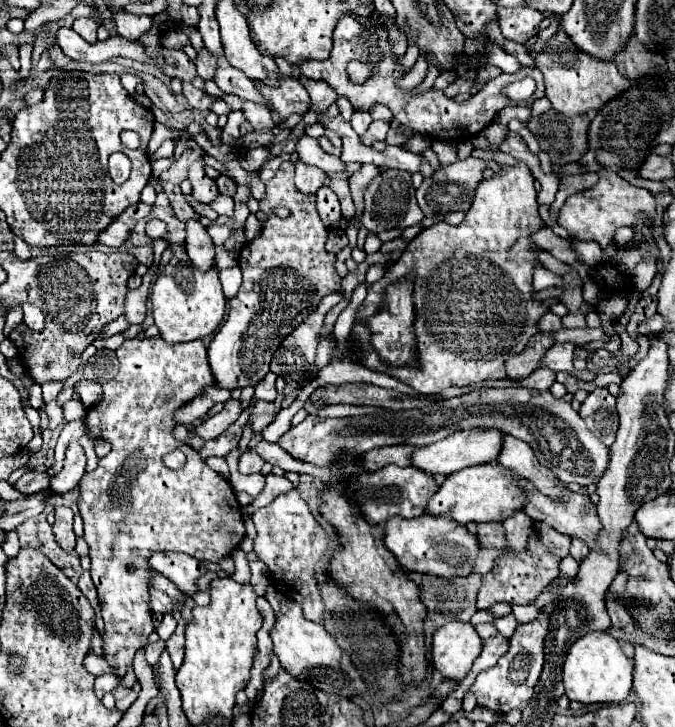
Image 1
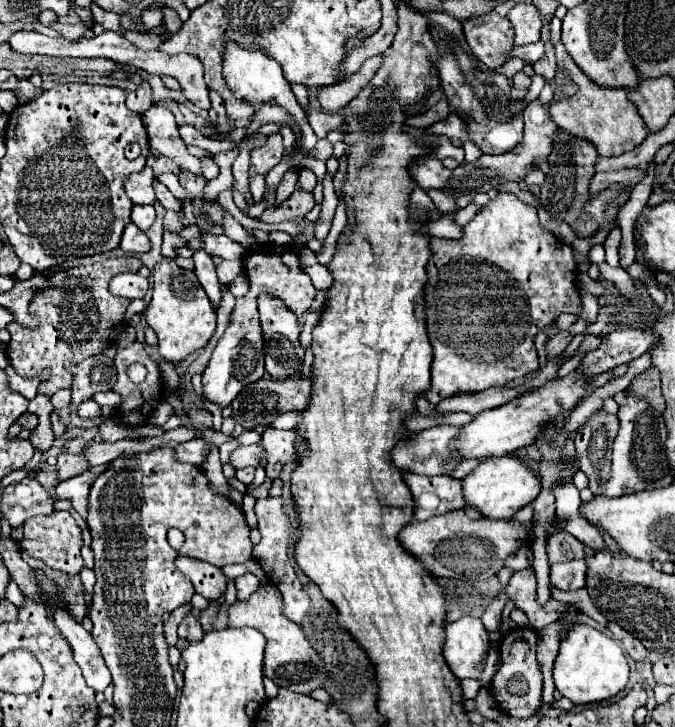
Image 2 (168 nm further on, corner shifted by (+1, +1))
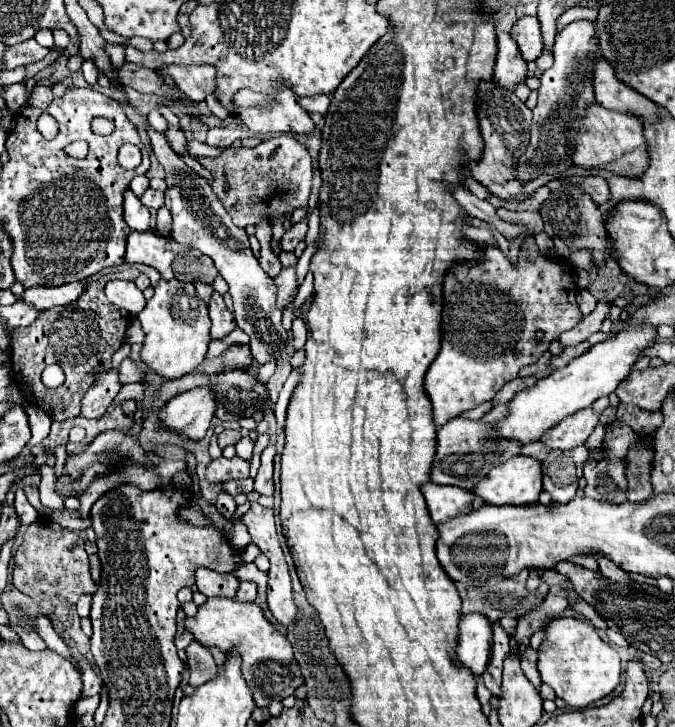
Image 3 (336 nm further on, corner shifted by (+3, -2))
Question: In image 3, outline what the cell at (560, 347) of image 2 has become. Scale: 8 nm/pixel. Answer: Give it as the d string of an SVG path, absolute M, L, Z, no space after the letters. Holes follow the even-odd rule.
M600 301L596 305L596 309L590 315L586 315L574 329L564 331L564 335L560 335L560 343L566 347L566 345L578 345L578 343L586 341L592 333L600 331L602 321L608 315L608 311L610 311L610 303L608 301Z

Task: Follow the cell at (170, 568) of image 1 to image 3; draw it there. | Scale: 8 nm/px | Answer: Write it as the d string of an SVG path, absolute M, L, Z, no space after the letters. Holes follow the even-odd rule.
M198 567L196 587L206 597L234 597L238 589L238 579L232 573L216 573L216 571Z

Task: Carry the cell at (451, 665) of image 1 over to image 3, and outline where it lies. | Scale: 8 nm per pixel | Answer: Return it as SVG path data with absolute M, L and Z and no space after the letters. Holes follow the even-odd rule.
M478 613L460 617L456 657L466 669L474 673L474 677L480 677L486 671L490 659L490 647L492 647L490 621Z

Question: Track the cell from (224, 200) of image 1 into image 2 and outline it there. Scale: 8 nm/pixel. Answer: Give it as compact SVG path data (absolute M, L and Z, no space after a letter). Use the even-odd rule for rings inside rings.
M226 42L226 54L224 54L224 80L228 84L228 88L232 90L234 98L238 100L244 100L248 104L254 106L254 110L258 110L258 104L264 104L264 102L270 102L270 104L278 104L282 108L286 108L286 112L290 112L290 116L294 116L294 122L300 126L300 132L302 132L302 140L300 140L300 146L302 146L302 156L300 158L294 158L294 160L282 159L279 164L272 168L265 176L266 189L261 202L257 205L248 207L248 215L251 218L259 218L266 209L265 196L271 189L277 190L285 172L287 172L292 164L304 168L310 169L317 177L317 185L313 189L313 195L315 202L319 203L323 200L323 179L326 173L326 163L320 160L312 160L312 156L308 154L314 144L318 142L316 134L312 132L310 124L306 124L306 114L302 112L300 104L296 102L294 98L294 92L290 88L290 82L284 78L282 74L282 68L270 60L268 56L262 56L260 50L244 50L242 46L238 46L236 42Z

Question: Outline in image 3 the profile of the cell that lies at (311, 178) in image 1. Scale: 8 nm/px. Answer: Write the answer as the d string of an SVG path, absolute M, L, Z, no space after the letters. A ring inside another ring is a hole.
M302 219L302 221L294 223L294 225L284 233L280 247L282 247L284 251L294 251L294 247L298 245L298 241L306 237L306 231L308 231L308 219Z

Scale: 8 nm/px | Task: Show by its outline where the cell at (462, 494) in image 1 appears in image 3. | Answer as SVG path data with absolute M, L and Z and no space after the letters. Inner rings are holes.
M512 457L502 465L496 465L490 469L490 475L480 479L476 487L472 489L474 495L482 497L484 503L490 505L532 505L538 501L538 495L542 491L542 467L540 461L532 457Z

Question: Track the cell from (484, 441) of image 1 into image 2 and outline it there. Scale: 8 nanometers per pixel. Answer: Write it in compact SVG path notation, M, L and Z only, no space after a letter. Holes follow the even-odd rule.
M572 370L564 378L554 378L542 384L542 388L532 388L530 392L500 408L478 414L474 422L460 430L460 436L454 440L454 450L462 458L488 458L506 456L518 448L530 446L542 434L542 424L546 424L546 420L554 420L554 416L566 416L582 402L586 388L588 378L584 378L578 370Z

